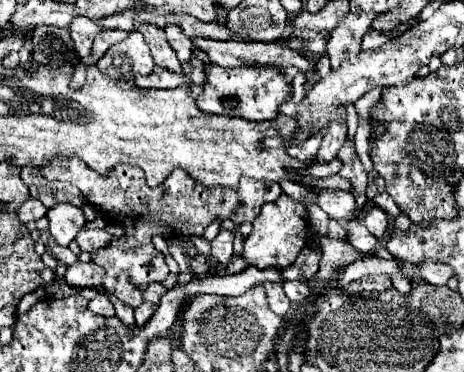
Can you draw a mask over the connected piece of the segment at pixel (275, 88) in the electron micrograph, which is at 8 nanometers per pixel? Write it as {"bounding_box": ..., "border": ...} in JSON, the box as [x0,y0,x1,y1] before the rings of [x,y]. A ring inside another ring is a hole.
{"bounding_box":[198,63,292,121],"border":[[[208,63],[204,67],[206,71],[206,83],[204,91],[198,97],[198,107],[204,109],[206,113],[216,113],[216,115],[234,115],[234,117],[244,117],[252,121],[272,121],[278,115],[278,109],[282,103],[290,99],[292,85],[288,83],[284,69],[280,67],[220,67],[216,63]]]}

